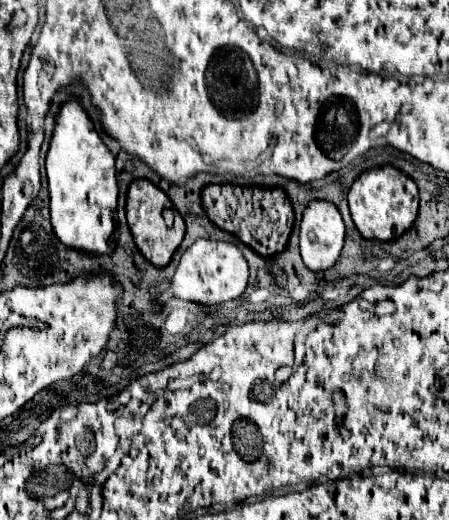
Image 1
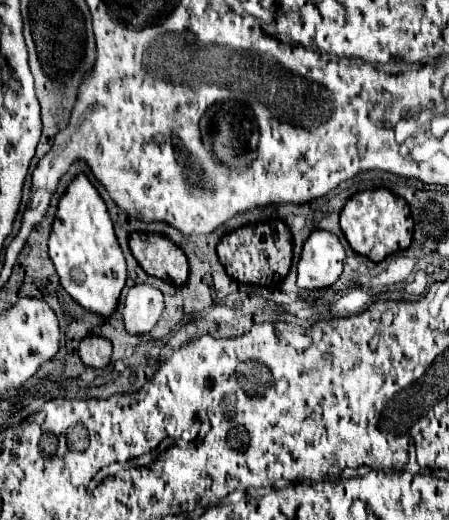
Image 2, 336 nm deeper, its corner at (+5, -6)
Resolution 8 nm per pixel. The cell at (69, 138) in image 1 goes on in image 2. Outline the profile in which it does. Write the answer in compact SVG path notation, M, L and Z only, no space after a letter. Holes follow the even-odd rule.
M80 172L58 202L48 238L48 256L60 276L62 288L88 312L110 316L126 284L126 262L114 234L106 204L94 184Z

